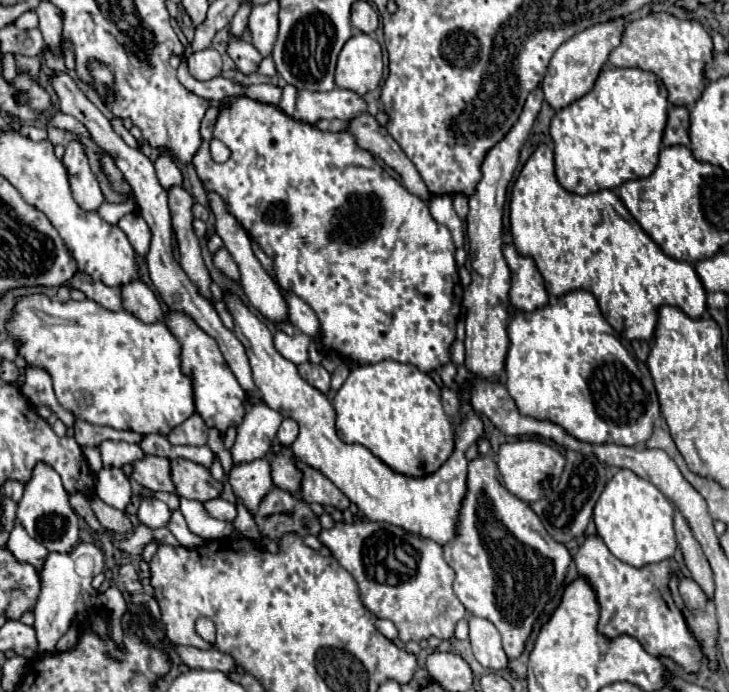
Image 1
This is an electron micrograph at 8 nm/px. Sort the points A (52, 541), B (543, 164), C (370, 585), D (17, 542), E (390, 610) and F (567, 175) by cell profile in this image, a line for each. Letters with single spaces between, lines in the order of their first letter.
A
B
C E
D
F

